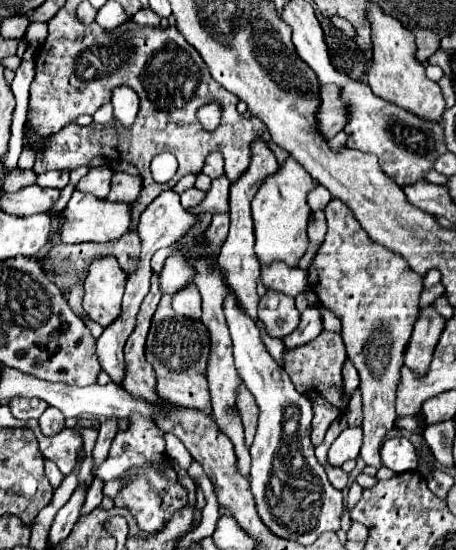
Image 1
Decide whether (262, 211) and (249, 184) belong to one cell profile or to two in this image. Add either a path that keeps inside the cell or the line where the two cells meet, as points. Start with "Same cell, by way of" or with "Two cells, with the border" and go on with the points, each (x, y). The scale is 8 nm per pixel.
Two cells, with the border (260, 263), (254, 249), (255, 235), (250, 205), (263, 182), (266, 182), (268, 177), (276, 174), (280, 167)

